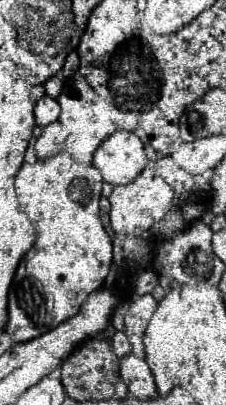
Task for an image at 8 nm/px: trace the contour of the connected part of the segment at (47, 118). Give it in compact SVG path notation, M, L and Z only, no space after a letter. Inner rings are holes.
M44 95L40 101L36 101L34 105L34 113L36 113L36 123L40 127L48 125L48 123L54 123L58 119L58 113L60 113L60 105L56 99Z

